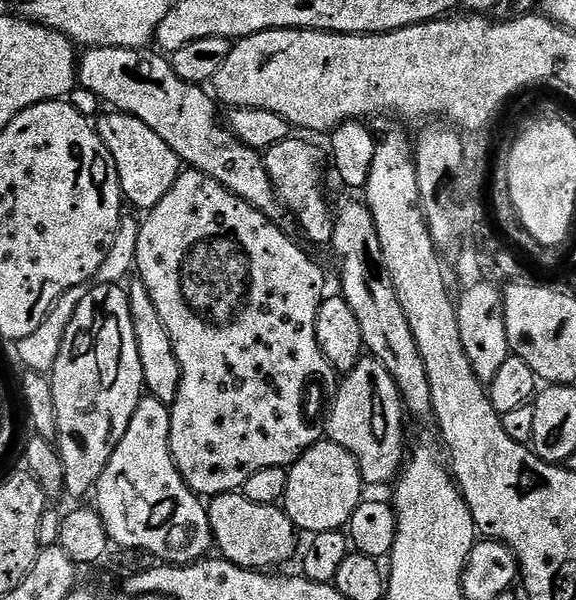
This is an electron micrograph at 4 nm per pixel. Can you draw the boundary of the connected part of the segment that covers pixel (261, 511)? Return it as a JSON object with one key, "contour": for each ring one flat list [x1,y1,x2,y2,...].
{"contour":[[240,491,221,493,208,501,210,531,213,544,227,561,245,569,269,570,269,565,282,565,294,553,298,545,299,530,294,528,292,519,285,508,278,505,252,503]]}

